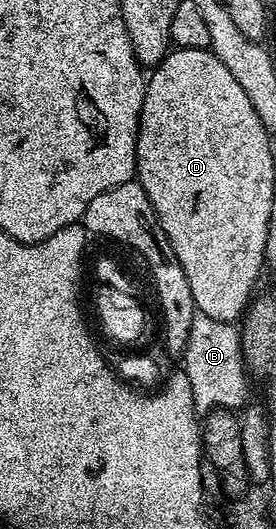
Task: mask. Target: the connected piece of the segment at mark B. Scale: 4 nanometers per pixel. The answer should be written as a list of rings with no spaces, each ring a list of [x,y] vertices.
[[[197,312],[194,322],[190,322],[190,338],[186,338],[182,363],[186,378],[190,378],[197,413],[207,414],[216,408],[240,410],[248,404],[250,372],[244,362],[242,332],[235,323],[218,322]]]

